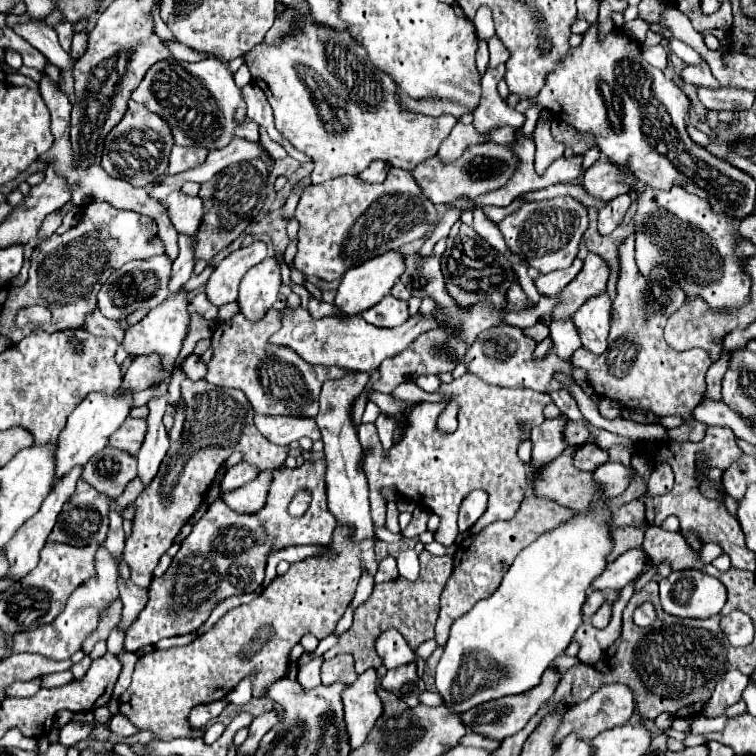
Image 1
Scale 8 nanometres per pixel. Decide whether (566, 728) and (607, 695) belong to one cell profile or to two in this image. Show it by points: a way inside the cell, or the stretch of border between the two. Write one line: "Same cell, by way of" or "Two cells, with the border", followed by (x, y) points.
Same cell, by way of (584, 710)

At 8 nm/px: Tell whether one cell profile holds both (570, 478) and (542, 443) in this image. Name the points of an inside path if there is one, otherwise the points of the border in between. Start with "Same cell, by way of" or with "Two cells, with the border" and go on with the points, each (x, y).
Two cells, with the border (534, 496), (533, 485), (538, 480), (540, 472), (544, 470), (545, 465), (557, 460), (557, 457), (560, 457), (561, 453), (564, 453), (568, 446)

